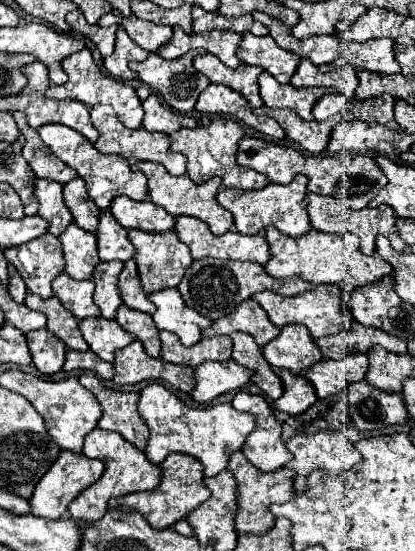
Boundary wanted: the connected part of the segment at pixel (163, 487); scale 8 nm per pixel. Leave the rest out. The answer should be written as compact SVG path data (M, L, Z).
M182 453L168 455L168 459L160 465L160 469L162 469L162 481L156 489L116 497L108 503L108 509L136 509L136 513L144 513L146 521L154 529L164 529L164 527L172 527L176 521L188 517L190 511L194 511L200 503L204 503L210 497L210 491L202 483L202 479L204 479L202 465L194 457L188 457Z

